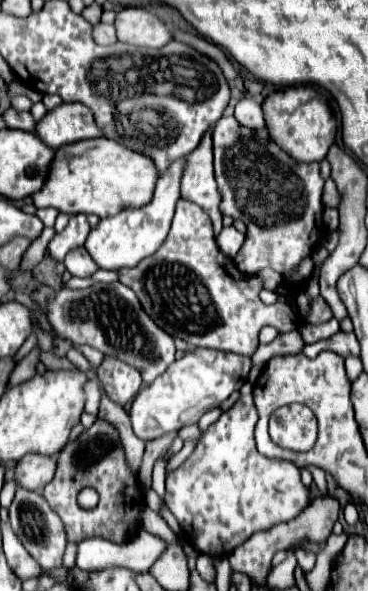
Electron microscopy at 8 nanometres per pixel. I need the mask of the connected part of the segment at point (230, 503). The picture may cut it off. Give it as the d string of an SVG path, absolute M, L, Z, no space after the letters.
M246 382L238 402L208 426L190 458L166 476L164 502L200 554L228 558L254 532L290 522L308 506L310 492L300 482L300 468L288 460L272 462L258 454L254 444L256 420L252 384Z

